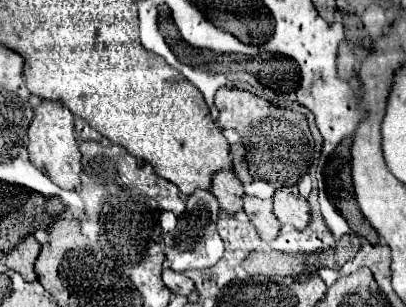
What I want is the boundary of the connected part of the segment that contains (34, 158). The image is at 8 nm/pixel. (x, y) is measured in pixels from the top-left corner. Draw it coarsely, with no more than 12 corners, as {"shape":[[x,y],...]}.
{"shape":[[42,101],[28,129],[30,161],[76,189],[82,155],[74,117]]}

